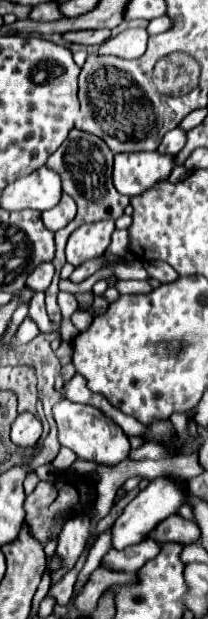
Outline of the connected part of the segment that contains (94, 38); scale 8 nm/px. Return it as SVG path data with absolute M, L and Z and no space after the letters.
M80 30L80 32L66 32L64 40L66 42L76 42L76 44L102 44L110 38L110 30Z

